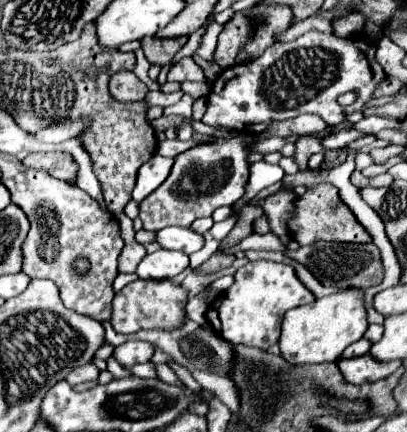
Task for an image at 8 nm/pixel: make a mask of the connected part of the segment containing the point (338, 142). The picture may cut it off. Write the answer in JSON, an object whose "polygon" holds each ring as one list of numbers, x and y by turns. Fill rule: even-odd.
{"polygon":[[356,130,340,131,332,133,323,140,323,146,325,149,333,150,344,148,352,141,363,137,364,135,357,132]]}

